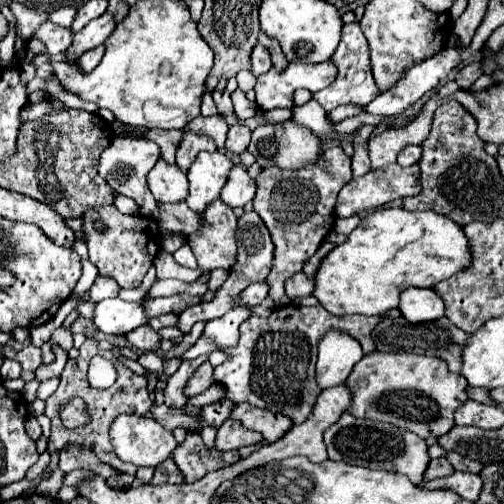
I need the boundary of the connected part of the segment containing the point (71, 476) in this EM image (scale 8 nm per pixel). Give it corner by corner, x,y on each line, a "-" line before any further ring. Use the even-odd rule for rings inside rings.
75,469
75,471
71,471
71,473
67,473
65,477
63,477
63,485
77,485
81,479
85,479
85,477
93,477
95,473
91,473
91,471
81,471
81,469

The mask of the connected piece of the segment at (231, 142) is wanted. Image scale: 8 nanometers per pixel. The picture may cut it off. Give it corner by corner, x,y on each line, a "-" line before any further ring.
235,123
229,127
229,133
227,133
227,151
229,153
243,153
247,149
251,141
251,131
247,125
241,125
241,123

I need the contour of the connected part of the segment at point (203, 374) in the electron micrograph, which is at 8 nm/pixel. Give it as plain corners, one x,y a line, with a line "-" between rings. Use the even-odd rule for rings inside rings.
209,361
200,365
183,389
185,395
187,397
195,396
209,388
214,383
213,370

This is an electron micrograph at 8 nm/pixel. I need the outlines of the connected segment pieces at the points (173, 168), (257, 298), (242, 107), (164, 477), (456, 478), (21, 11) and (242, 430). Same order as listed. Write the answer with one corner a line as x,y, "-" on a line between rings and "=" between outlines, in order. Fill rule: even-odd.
163,159
155,163
155,167
147,175
149,189
159,203
173,203
187,197
187,175
177,165
167,165
=
253,283
245,291
241,291
239,297
241,297
241,303
245,303
247,307
259,305
267,297
267,285
265,283
=
235,89
235,91
231,93
231,99
233,99
235,115
237,115
239,119
249,119
249,117
253,117
253,115
255,115
257,105
255,105
253,101
249,101
241,89
=
169,457
167,461
163,461
163,465
155,467
155,475
153,475
151,483
155,483
155,485
159,485
159,483
161,485
163,483
183,483
183,473
175,465
175,461
=
455,471
451,477
443,477
443,481
427,481
423,487
427,491
449,489
449,491
455,491
457,495
461,495
467,501
477,501
479,499
479,493
483,489
483,481
481,481
479,475
=
15,1
11,3
11,9
17,17
17,27
19,27
19,33
23,35
23,39
17,39
15,41
15,51
19,51
21,47
27,45
27,39
33,35
35,27
41,25
43,21
49,21
49,13
39,13
39,11
33,11
33,9
27,9
23,3
=
227,419
223,421
223,425
217,429
217,439
215,439
215,447
219,451
231,451
231,449
241,449
241,447
249,447
249,445
257,445
261,443
261,435
257,431
251,431
247,427
243,427
239,421
235,419

